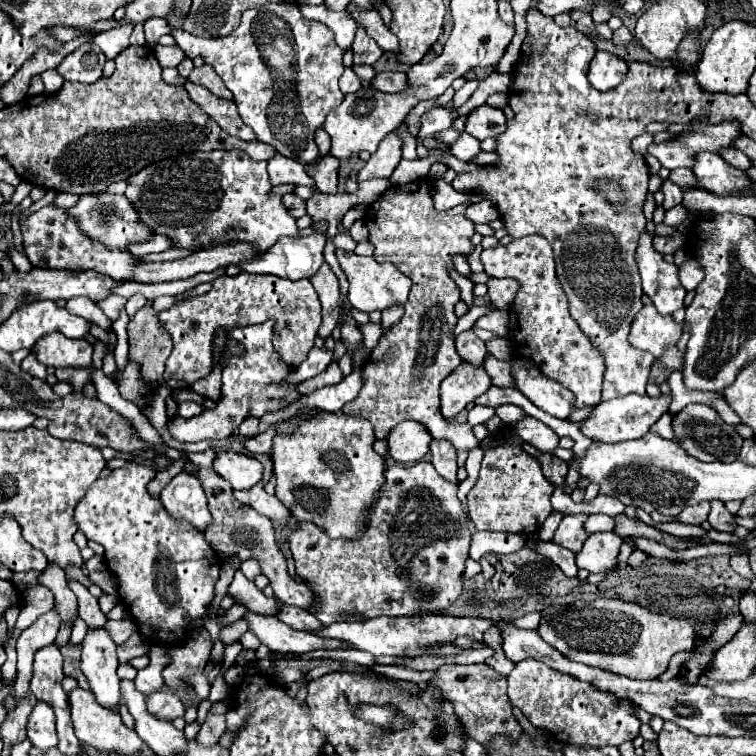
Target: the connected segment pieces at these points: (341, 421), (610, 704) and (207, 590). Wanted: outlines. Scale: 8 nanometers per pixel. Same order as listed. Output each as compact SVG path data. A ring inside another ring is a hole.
M302 406L296 410L304 420L292 434L276 432L272 462L276 476L276 498L296 520L312 520L324 526L330 538L358 538L364 528L364 514L384 482L386 462L372 450L372 424L358 416L334 414Z
M532 658L518 662L510 672L508 698L536 728L546 728L562 744L620 746L626 740L634 740L640 730L640 720L632 714L628 700L620 700L568 674L560 674Z
M128 462L124 468L112 470L108 478L98 478L86 498L76 506L78 528L88 540L104 546L104 558L112 574L118 576L120 602L130 610L138 622L138 630L150 640L164 640L174 644L176 638L186 638L190 624L196 616L206 614L206 606L214 598L214 584L224 564L220 556L208 546L204 534L186 520L174 520L162 506L160 498L150 496L146 484L156 476L156 470L136 462Z

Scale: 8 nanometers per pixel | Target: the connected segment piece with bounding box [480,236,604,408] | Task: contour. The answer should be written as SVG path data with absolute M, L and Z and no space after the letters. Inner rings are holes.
M524 236L510 242L508 246L498 244L496 248L484 250L480 260L488 276L514 278L520 284L510 306L508 344L512 356L530 358L542 374L548 374L548 378L566 386L576 398L576 408L596 406L600 402L604 358L568 312L566 294L556 278L556 264L550 242L544 236Z

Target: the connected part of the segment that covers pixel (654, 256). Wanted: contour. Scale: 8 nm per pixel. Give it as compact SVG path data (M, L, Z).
M646 230L640 237L640 250L636 252L642 288L660 314L672 314L684 306L686 290L678 280L678 266L666 264L652 243L653 238Z

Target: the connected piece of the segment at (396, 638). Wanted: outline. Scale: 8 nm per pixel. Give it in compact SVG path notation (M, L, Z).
M430 614L430 616L402 616L402 618L390 618L390 616L380 616L380 618L370 618L370 620L360 620L360 622L336 622L330 626L318 628L314 634L320 638L332 638L340 640L350 648L370 652L374 656L390 654L390 656L400 656L408 650L416 650L416 646L432 646L432 642L452 642L456 636L468 636L472 640L482 640L484 632L492 626L492 620L486 618L460 618L460 616L450 616L450 614Z

